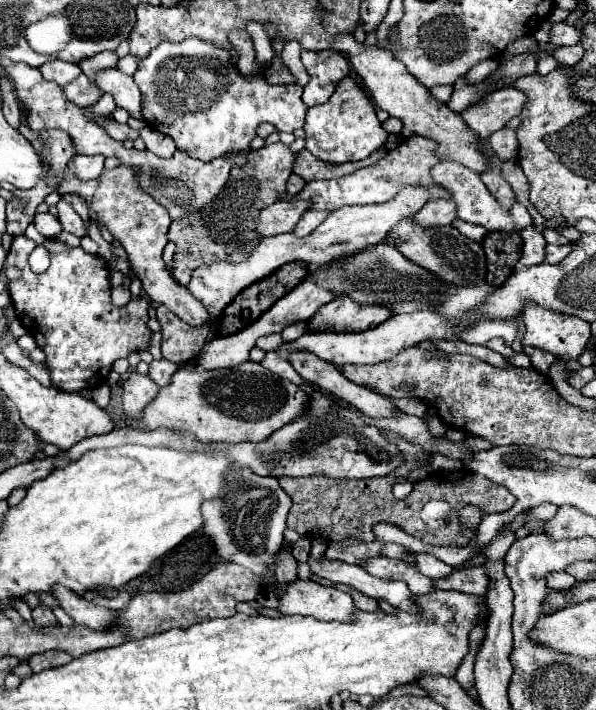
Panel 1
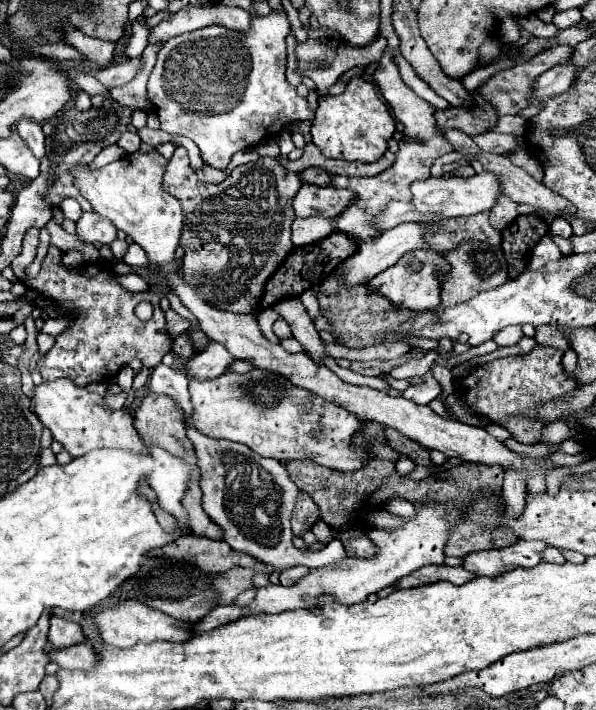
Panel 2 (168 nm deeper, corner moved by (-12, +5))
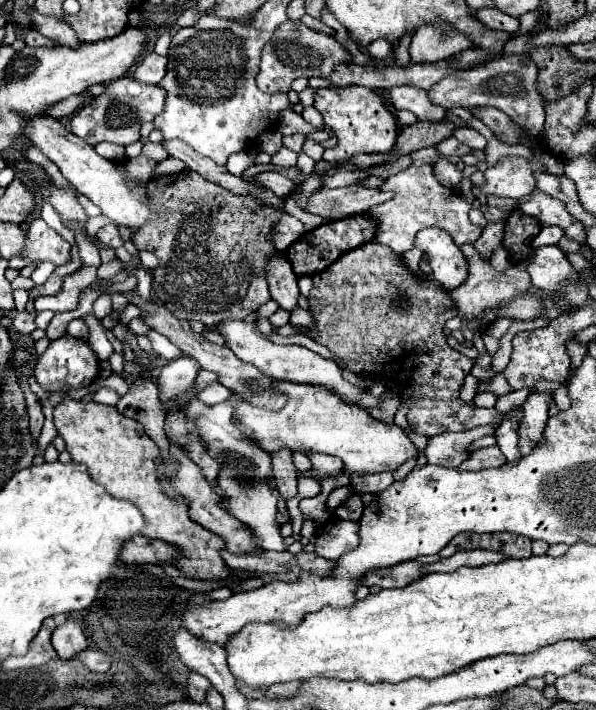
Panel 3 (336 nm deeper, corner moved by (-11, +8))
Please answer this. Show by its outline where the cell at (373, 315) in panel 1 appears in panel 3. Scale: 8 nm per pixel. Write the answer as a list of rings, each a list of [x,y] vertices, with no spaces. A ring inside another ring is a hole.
[[[437,228],[421,230],[415,238],[413,248],[403,254],[403,262],[411,272],[419,274],[421,278],[441,282],[441,286],[445,290],[455,290],[459,284],[463,284],[467,280],[467,274],[469,274],[469,270],[467,270],[469,264],[461,252],[461,248],[453,242],[453,238],[445,230],[437,230]]]

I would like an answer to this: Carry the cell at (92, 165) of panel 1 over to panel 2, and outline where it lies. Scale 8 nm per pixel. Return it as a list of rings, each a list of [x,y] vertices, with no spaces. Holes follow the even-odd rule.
[[[110,145],[110,147],[106,147],[88,167],[90,169],[102,169],[104,165],[108,165],[108,163],[112,163],[112,161],[118,161],[118,159],[122,159],[126,153],[124,153],[124,149],[120,149],[118,145]]]

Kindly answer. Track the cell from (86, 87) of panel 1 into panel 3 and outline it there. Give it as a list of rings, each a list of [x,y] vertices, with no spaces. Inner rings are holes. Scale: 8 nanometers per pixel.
[[[151,52],[133,68],[133,78],[145,84],[159,84],[165,76],[165,70],[167,70],[167,58]]]

